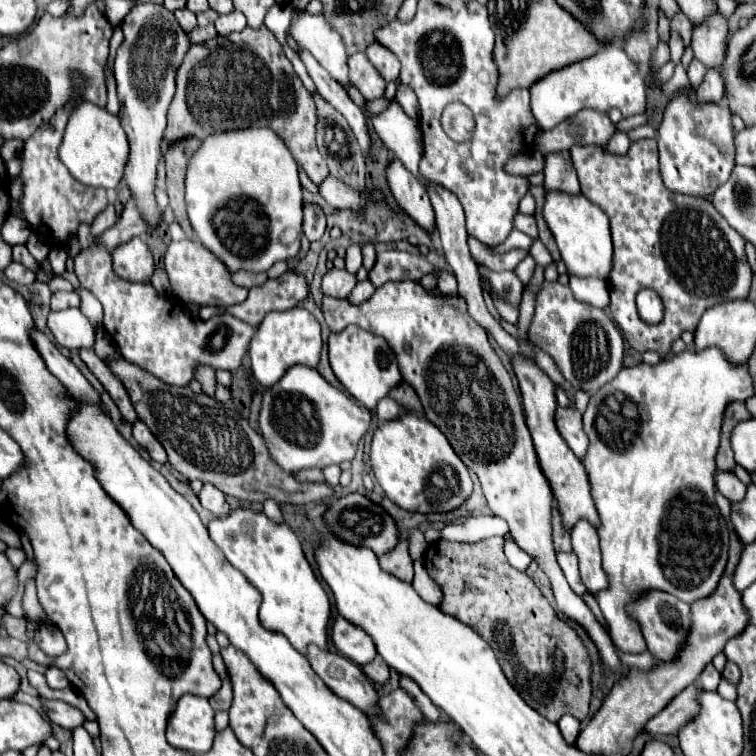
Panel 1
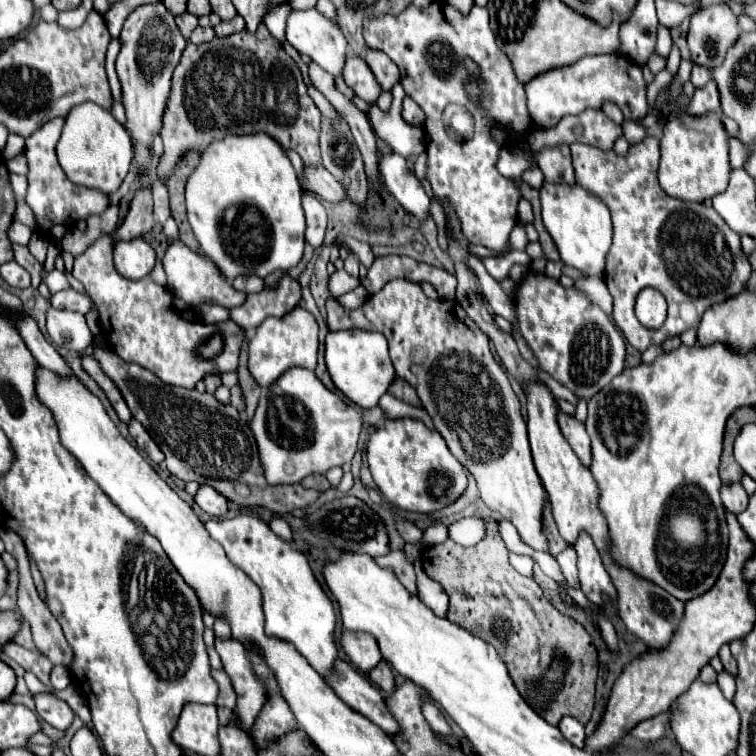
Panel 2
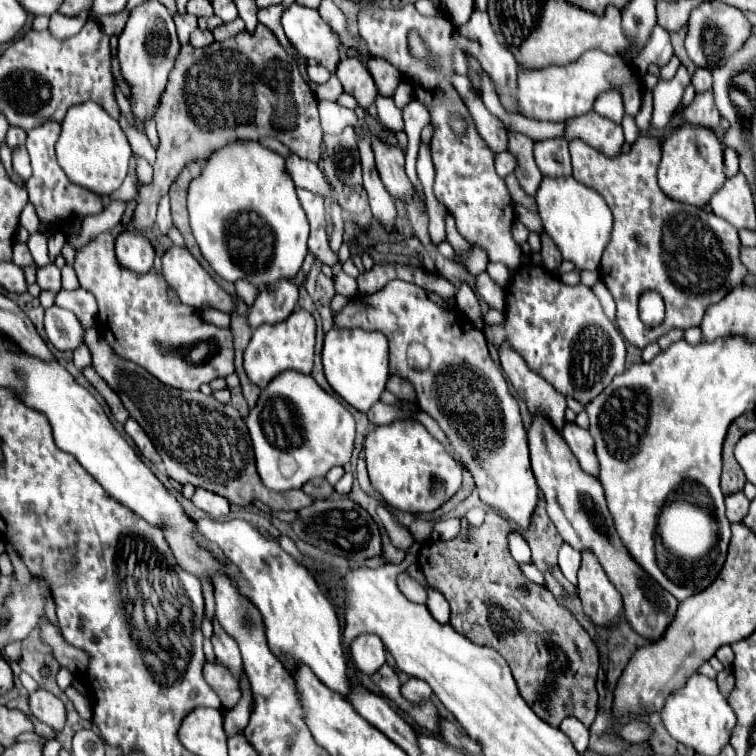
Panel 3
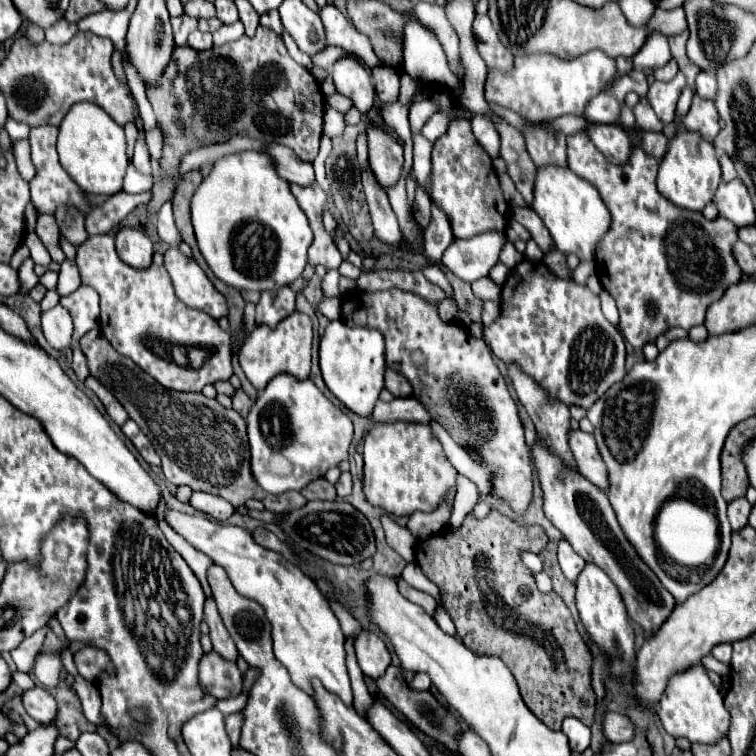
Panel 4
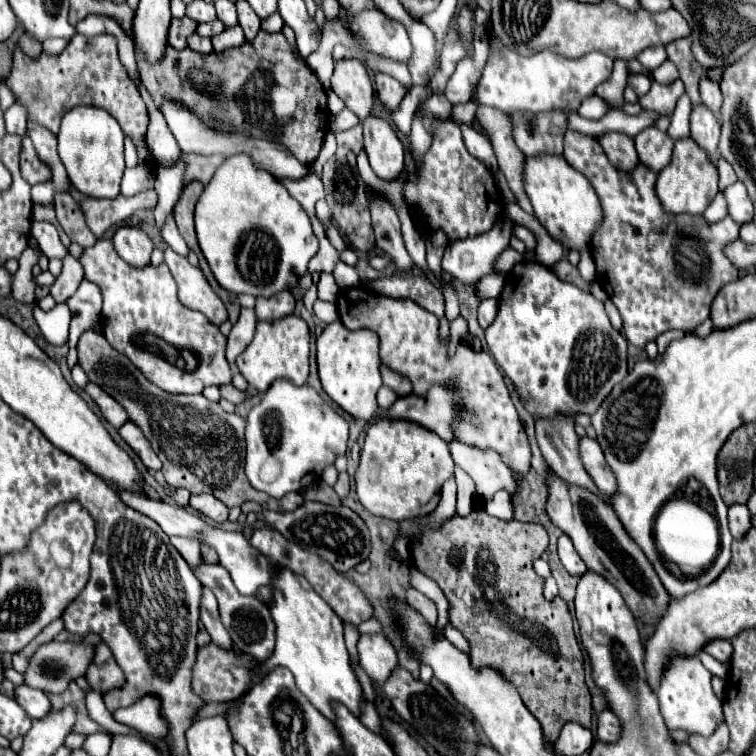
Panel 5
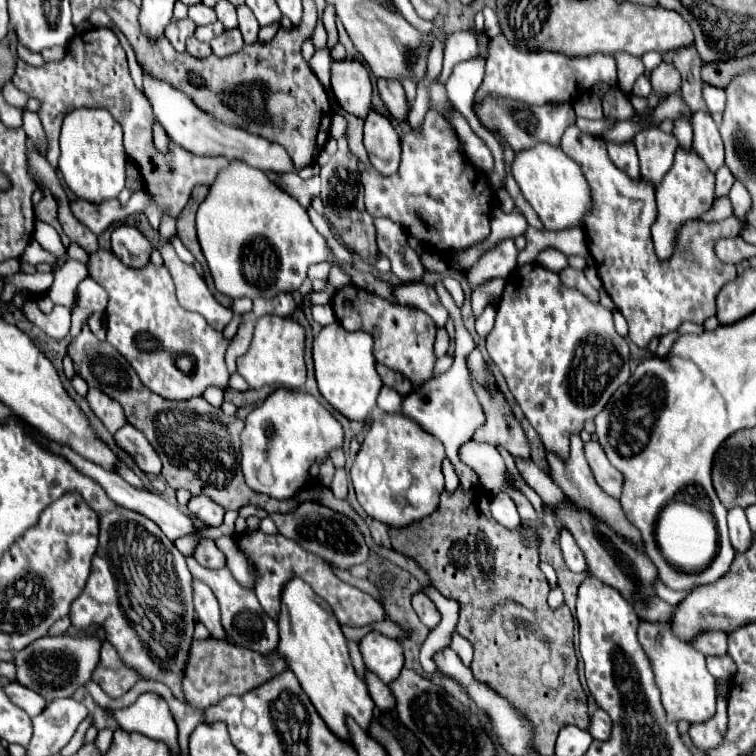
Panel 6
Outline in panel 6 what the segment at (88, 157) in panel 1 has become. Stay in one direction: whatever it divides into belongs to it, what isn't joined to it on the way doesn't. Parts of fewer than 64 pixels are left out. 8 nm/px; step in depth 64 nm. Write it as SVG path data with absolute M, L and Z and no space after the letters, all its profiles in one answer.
M76 108L64 116L60 132L58 168L66 186L88 202L104 202L118 198L126 182L126 152L122 144L120 124L102 108Z

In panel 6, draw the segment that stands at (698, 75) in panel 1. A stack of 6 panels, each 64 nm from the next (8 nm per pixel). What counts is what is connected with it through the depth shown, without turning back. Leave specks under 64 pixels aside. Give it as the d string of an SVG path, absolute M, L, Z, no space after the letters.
M704 84L704 90L702 90L702 96L704 96L704 102L708 106L708 110L714 114L714 112L724 112L724 104L726 104L726 94L722 88L716 88L716 86L710 86L710 84Z

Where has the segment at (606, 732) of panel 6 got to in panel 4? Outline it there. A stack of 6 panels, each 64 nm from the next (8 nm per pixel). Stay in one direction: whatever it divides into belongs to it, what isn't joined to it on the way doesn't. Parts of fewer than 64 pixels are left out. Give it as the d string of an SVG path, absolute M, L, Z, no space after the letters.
M608 712L604 716L604 734L610 742L628 742L632 736L636 736L636 728L628 718L616 712Z

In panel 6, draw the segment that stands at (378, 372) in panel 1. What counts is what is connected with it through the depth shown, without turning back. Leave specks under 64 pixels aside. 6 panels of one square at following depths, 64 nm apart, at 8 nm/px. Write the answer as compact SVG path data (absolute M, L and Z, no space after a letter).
M338 322L328 324L314 338L312 344L314 372L322 396L350 420L366 420L368 412L376 406L382 380L376 372L374 336L368 332L348 332Z

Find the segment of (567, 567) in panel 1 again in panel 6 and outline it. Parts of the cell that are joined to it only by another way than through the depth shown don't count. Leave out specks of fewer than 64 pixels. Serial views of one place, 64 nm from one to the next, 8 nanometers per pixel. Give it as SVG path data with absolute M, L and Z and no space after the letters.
M568 530L560 532L560 548L562 548L564 562L572 572L586 572L584 556L582 556L580 548L576 546L576 542L574 542L574 538L572 538L572 534Z

